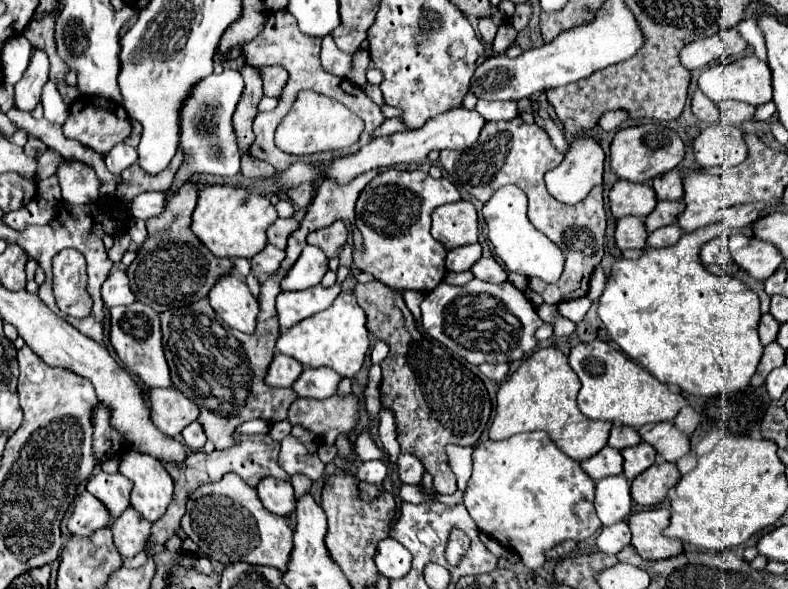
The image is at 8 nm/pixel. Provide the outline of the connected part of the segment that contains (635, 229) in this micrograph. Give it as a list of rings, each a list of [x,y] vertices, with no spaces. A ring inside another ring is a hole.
[[[625,216],[617,220],[617,230],[615,230],[615,242],[621,250],[627,248],[643,248],[647,238],[647,230],[641,218],[637,216]]]

